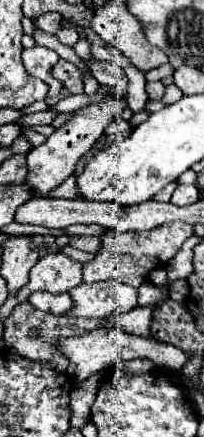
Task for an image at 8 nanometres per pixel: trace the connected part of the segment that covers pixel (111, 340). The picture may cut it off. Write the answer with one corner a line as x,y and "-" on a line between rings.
101,327
101,329
93,329
85,335
57,339
55,341
55,351
63,353
69,359
67,375
73,381
85,381
89,375
93,375
97,371
103,371
105,367
109,367
113,363
121,363
121,361
137,359
137,357
151,359
157,367
165,367
165,369
173,369
173,371
179,371
187,361
187,355
173,345
149,341
149,339
143,339
143,337
135,337
135,335
123,333
119,329
113,329
113,327

